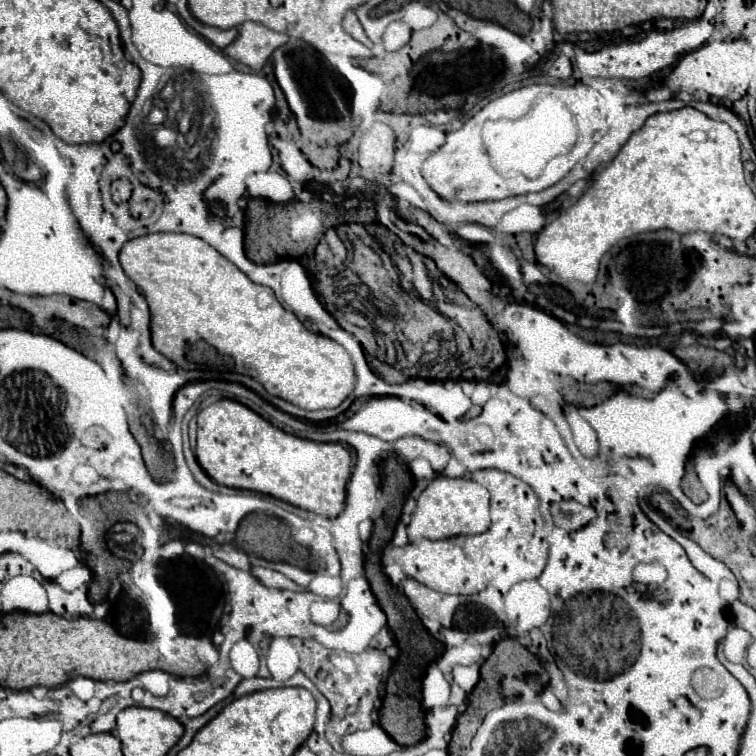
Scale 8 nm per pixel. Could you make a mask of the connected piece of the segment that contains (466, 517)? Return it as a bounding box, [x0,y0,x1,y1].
[408,476,490,542]

